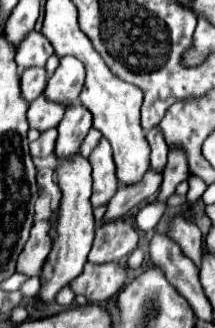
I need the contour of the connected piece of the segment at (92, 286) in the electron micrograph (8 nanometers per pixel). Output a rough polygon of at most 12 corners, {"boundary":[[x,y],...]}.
{"boundary":[[118,262],[92,264],[70,282],[88,302],[116,298],[128,282]]}

